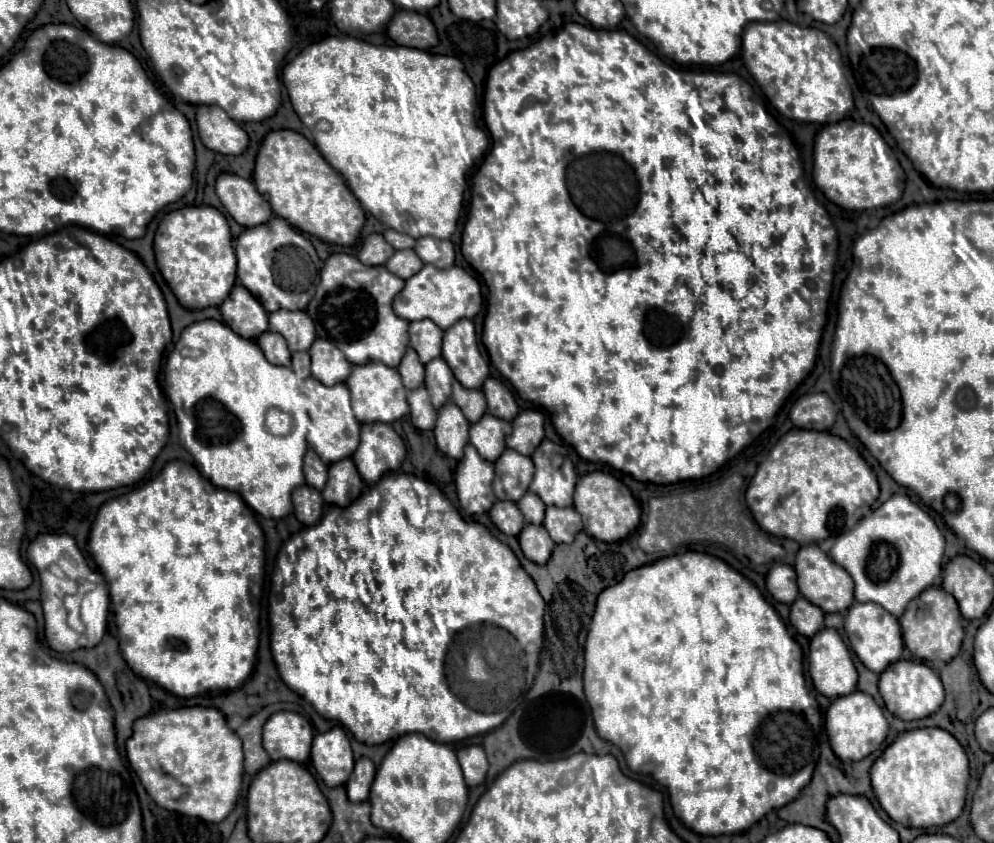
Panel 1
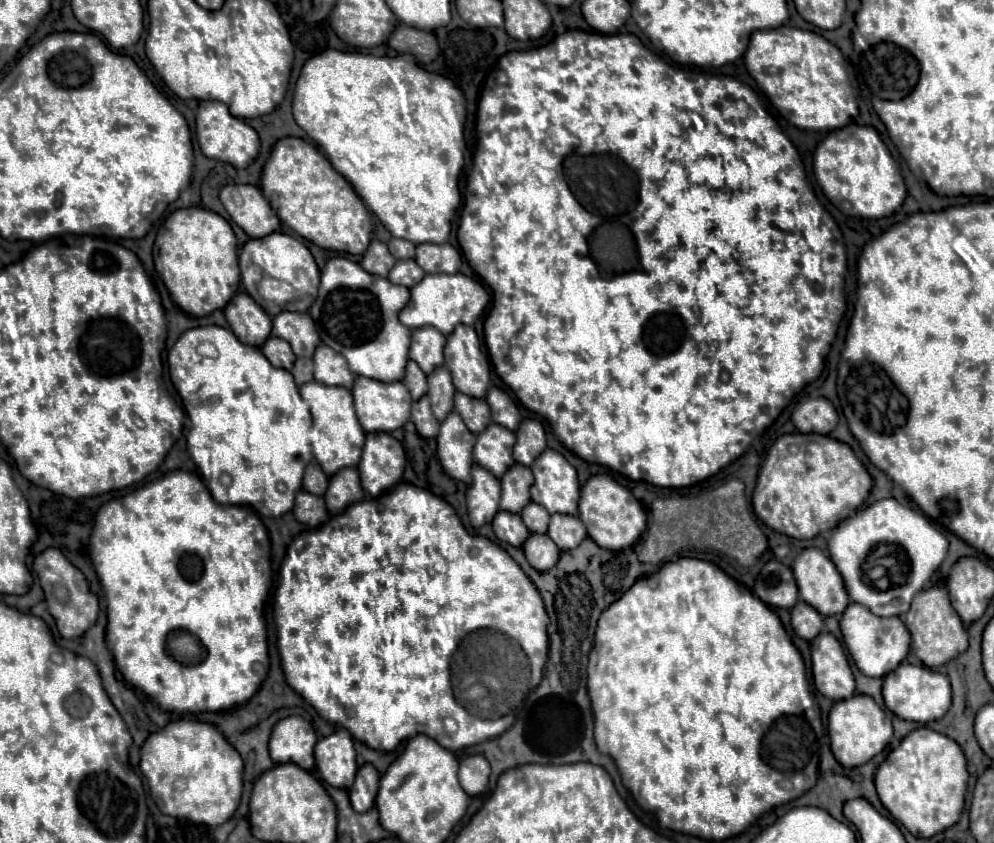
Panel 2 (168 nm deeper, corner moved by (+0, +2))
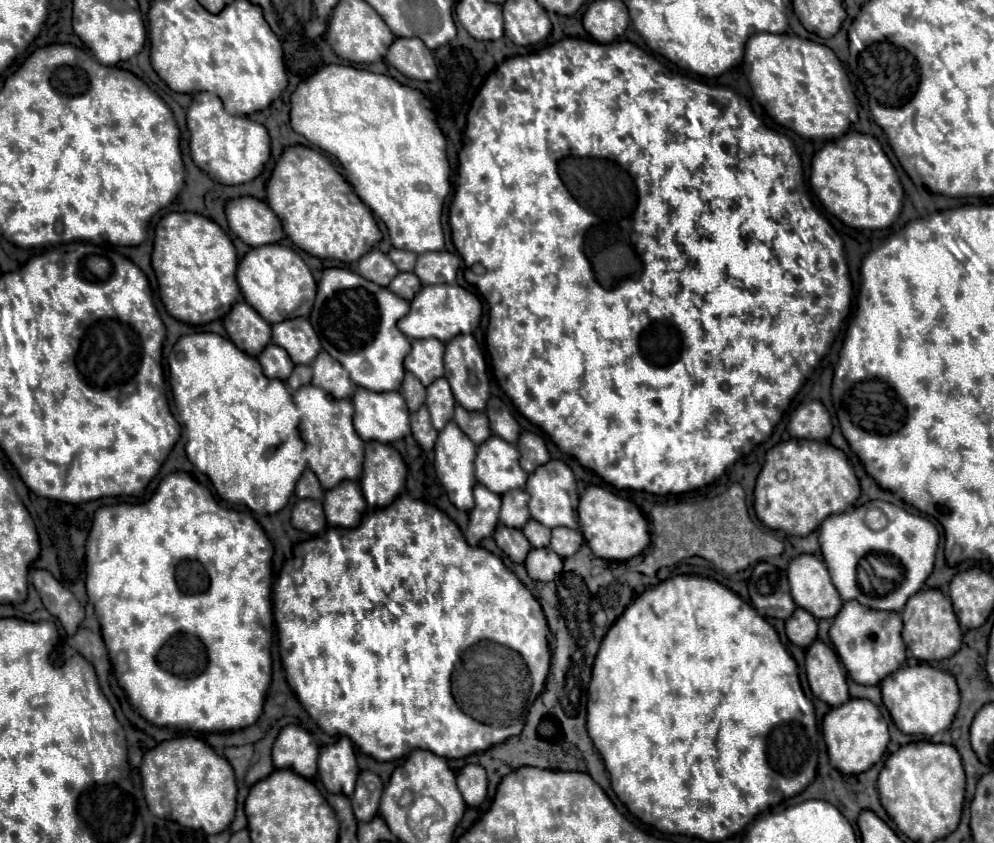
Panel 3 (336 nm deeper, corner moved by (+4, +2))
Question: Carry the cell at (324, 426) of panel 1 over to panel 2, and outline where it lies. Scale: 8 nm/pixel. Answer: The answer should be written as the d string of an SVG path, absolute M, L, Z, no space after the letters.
M310 381L308 385L300 387L300 395L306 401L306 405L310 407L314 427L320 431L320 439L312 441L312 447L314 447L314 457L316 457L318 465L324 469L324 473L328 477L332 477L334 473L338 473L344 467L356 467L360 461L366 433L356 419L352 393L344 387L328 387L328 385Z

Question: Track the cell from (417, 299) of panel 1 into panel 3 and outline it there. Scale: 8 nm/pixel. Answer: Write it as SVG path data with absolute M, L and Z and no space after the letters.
M422 285L420 293L410 301L410 311L398 321L398 329L412 339L434 337L442 343L458 333L472 333L482 317L482 301L464 287L452 285Z

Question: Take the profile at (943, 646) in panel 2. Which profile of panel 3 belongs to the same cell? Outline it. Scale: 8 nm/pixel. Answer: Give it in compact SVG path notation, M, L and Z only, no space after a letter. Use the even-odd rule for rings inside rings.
M922 589L920 593L912 595L902 611L902 621L904 621L902 639L904 639L906 647L912 651L912 655L920 661L948 659L962 645L962 629L952 611L952 601L940 589ZM908 607L910 607L910 613L908 613ZM908 617L910 617L910 621L908 621Z

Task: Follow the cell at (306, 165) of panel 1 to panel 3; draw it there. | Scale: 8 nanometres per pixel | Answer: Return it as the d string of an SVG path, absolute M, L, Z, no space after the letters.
M292 145L282 151L280 159L272 169L270 179L266 181L266 201L270 209L276 213L276 217L282 221L284 233L292 239L292 243L320 259L336 259L336 261L352 263L358 261L366 251L370 251L382 239L382 233L372 217L372 211L360 201L360 197L354 193L350 183L334 169L330 159L312 147Z

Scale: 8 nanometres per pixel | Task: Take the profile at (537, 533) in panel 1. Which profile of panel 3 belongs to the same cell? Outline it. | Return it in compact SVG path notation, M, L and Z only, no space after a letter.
M550 547L530 549L524 565L534 581L552 581L562 571L562 559Z

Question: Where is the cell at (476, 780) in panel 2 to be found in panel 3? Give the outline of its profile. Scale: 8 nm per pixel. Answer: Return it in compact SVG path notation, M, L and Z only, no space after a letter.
M466 765L458 771L456 775L458 781L458 789L466 801L466 805L478 807L484 799L486 799L486 787L488 787L488 779L486 779L486 771L482 765Z

